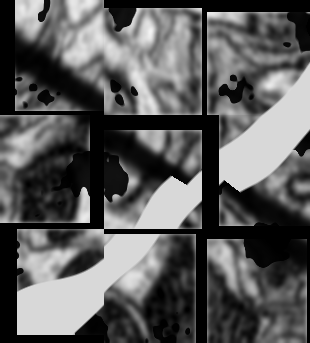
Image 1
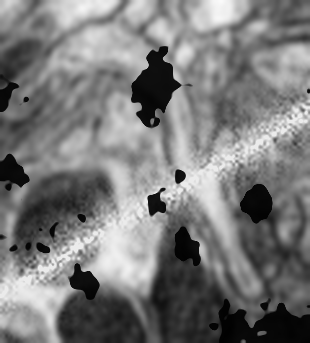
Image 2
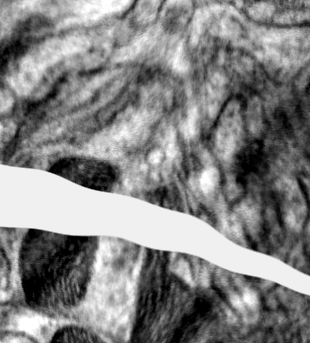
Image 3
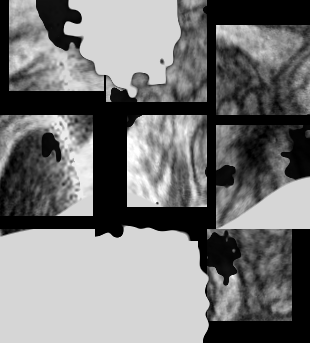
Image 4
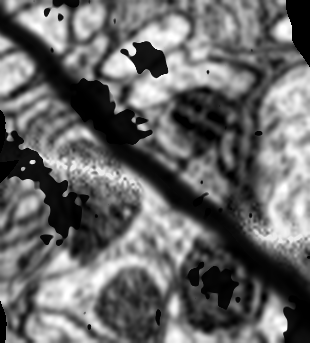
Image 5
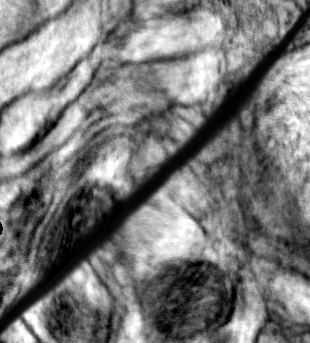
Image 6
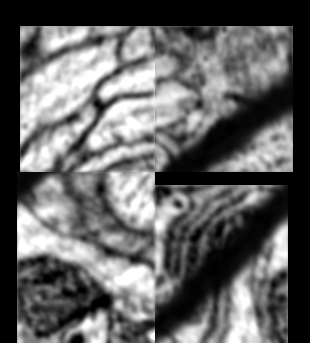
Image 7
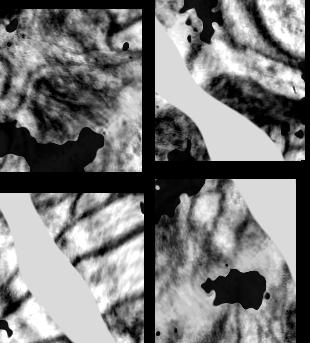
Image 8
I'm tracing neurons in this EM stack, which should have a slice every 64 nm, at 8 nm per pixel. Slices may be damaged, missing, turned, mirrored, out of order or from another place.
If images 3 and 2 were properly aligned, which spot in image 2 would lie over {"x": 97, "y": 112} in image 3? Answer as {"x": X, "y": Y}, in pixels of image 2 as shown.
{"x": 82, "y": 116}

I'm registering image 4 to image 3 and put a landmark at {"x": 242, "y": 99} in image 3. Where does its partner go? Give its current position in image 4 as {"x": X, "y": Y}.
{"x": 238, "y": 97}

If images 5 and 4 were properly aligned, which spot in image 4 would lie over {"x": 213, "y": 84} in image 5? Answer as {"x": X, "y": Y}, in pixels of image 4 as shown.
{"x": 244, "y": 45}

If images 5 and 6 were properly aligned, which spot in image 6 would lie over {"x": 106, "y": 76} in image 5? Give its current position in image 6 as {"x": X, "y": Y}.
{"x": 161, "y": 54}

